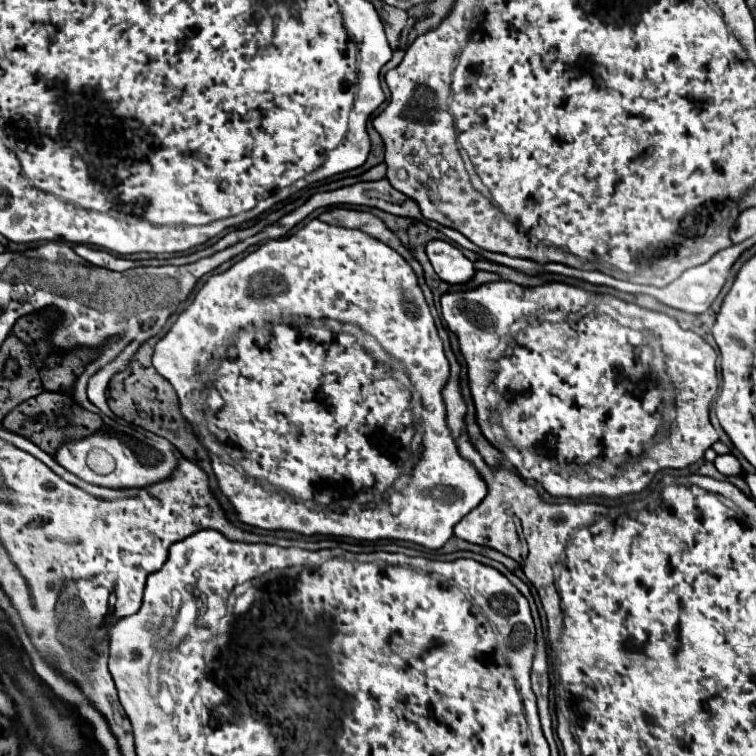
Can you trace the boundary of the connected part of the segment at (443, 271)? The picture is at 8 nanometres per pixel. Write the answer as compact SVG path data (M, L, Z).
M428 240L426 254L436 270L436 274L450 284L468 282L474 276L472 262L450 242L444 240Z

